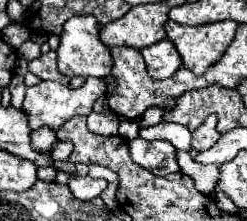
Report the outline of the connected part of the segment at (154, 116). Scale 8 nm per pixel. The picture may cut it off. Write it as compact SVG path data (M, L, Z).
M149 107L149 109L137 119L137 123L139 123L141 127L149 127L149 125L161 123L161 109L159 109L159 107Z

